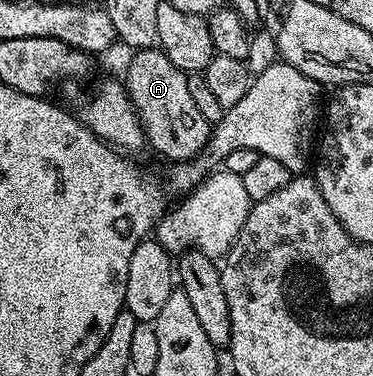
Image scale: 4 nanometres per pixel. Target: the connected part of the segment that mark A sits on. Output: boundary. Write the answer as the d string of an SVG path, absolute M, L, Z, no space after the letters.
M161 48L140 50L133 56L135 58L126 70L124 85L138 110L149 149L154 149L171 162L191 161L208 144L212 123L204 120L200 108L196 108L196 103L192 100L187 71L176 68L176 64L168 60Z

